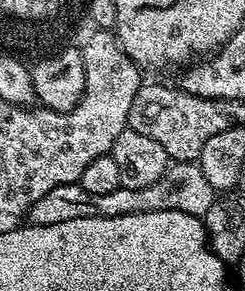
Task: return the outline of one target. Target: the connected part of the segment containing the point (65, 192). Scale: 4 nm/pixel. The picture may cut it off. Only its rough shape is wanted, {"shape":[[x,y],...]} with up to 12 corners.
{"shape":[[196,162],[155,185],[92,195],[80,182],[43,193],[32,225],[178,211],[203,217],[215,192]]}

